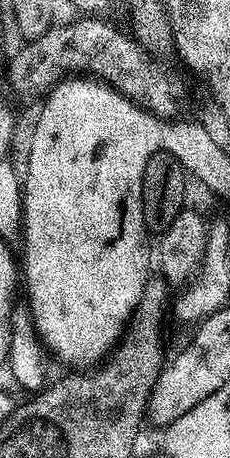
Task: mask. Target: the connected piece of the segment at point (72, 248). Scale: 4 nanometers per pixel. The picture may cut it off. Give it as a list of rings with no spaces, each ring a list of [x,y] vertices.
[[[65,76],[51,87],[47,91],[46,97],[48,99],[44,102],[44,107],[40,110],[40,115],[36,118],[36,127],[32,130],[32,139],[28,142],[28,175],[25,173],[22,178],[22,201],[24,203],[24,225],[22,227],[22,243],[24,242],[24,270],[22,266],[22,278],[28,281],[28,298],[26,305],[29,310],[32,311],[32,322],[36,325],[36,333],[40,335],[40,341],[44,343],[45,347],[49,351],[52,350],[60,358],[65,358],[68,362],[80,362],[76,364],[94,364],[100,359],[103,359],[105,355],[109,353],[117,345],[117,342],[122,336],[122,331],[125,329],[126,323],[129,318],[132,317],[132,313],[136,310],[138,300],[142,296],[144,286],[148,282],[150,277],[150,271],[148,271],[148,258],[150,262],[150,246],[144,243],[144,234],[146,235],[146,227],[144,224],[144,212],[139,208],[133,208],[133,210],[124,210],[124,198],[132,197],[132,200],[139,199],[142,192],[142,180],[144,179],[144,169],[146,168],[146,160],[150,160],[150,156],[154,156],[154,152],[158,152],[159,149],[156,146],[156,142],[164,142],[164,126],[156,126],[156,113],[152,110],[148,110],[144,106],[139,106],[135,100],[130,96],[126,96],[112,83],[104,81],[99,76]]]

